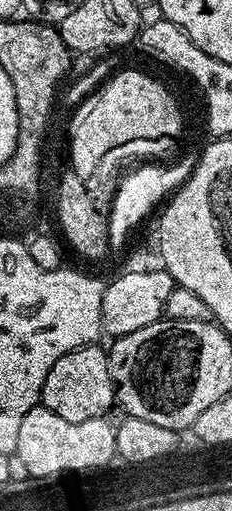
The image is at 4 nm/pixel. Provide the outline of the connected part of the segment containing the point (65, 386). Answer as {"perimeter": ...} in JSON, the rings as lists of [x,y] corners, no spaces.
{"perimeter":[[[99,346],[76,348],[55,361],[47,373],[47,381],[43,381],[40,406],[51,409],[63,421],[91,421],[110,414],[108,411],[115,407],[113,378],[106,348]]]}

